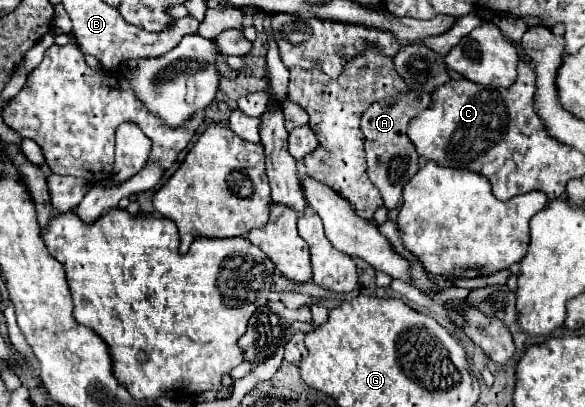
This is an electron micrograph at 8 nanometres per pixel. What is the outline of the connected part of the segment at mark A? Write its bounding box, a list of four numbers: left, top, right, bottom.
[361,89,431,211]

